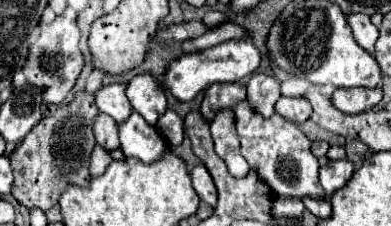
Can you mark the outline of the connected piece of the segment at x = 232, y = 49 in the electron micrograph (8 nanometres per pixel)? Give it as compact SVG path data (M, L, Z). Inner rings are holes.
M248 35L242 41L228 41L222 45L216 45L214 49L188 53L172 61L162 83L164 83L164 89L172 91L174 97L178 97L180 101L190 101L196 97L198 91L214 83L234 83L234 81L240 81L242 77L252 75L258 65L260 65L260 51L254 47L252 37Z

